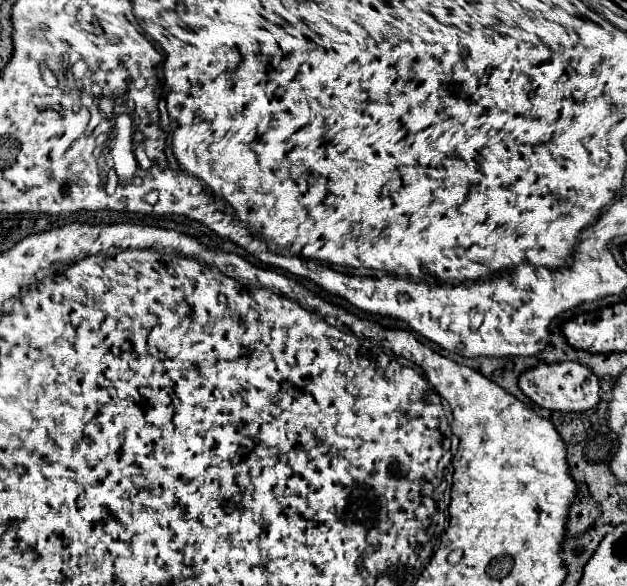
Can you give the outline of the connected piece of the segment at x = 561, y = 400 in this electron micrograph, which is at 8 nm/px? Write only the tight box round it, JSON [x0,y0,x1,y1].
[519,361,599,411]

